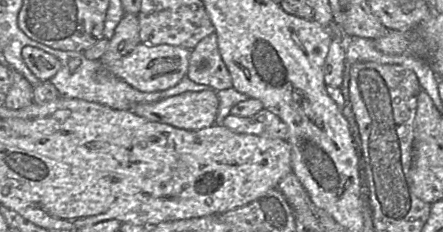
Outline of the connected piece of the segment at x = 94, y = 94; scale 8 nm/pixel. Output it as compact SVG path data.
M42 45L42 50L56 57L61 67L49 81L56 87L60 97L81 99L95 102L116 110L132 110L139 103L154 103L185 92L199 92L212 89L207 85L197 84L188 77L184 77L177 85L164 91L141 92L130 86L121 78L110 72L106 64L100 59L89 60L84 54L78 55L76 51L62 51Z

